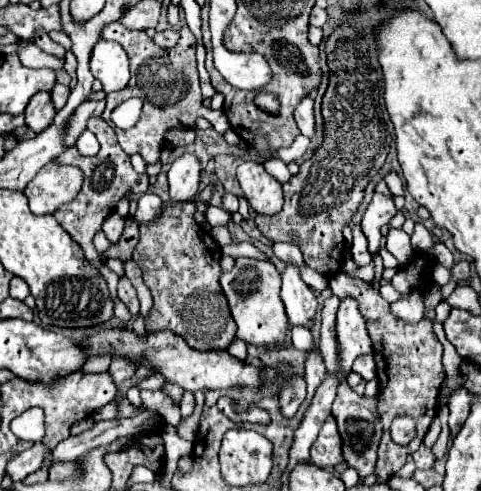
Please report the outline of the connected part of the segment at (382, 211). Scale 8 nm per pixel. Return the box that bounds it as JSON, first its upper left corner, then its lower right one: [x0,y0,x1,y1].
[363,193,397,281]

